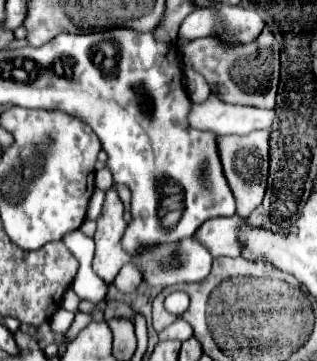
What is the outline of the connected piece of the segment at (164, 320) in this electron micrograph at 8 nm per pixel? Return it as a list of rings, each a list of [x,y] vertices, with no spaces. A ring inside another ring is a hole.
[[[164,289],[160,291],[160,295],[154,299],[154,329],[160,333],[162,329],[166,329],[170,323],[174,323],[174,315],[170,315],[166,309],[164,309],[164,297],[168,295],[170,291]]]

